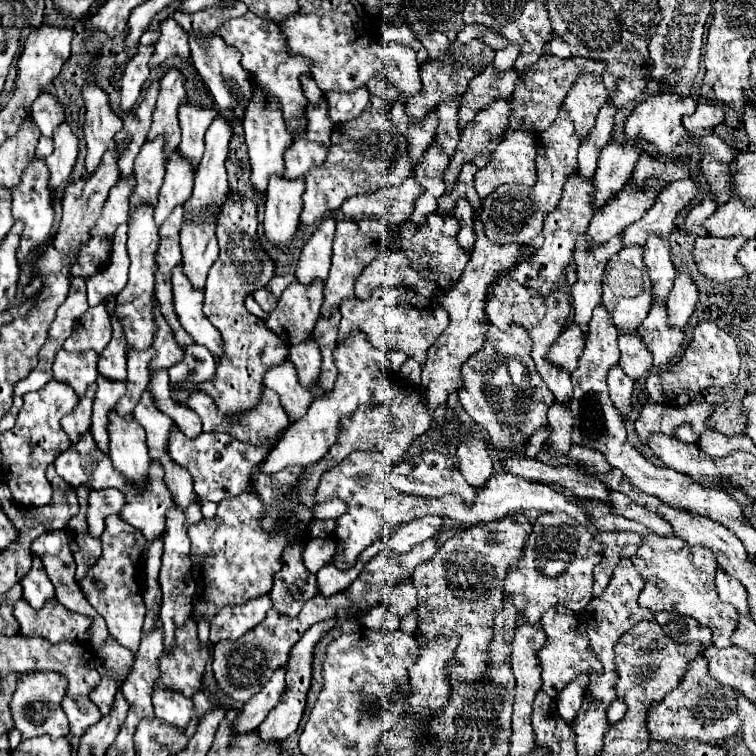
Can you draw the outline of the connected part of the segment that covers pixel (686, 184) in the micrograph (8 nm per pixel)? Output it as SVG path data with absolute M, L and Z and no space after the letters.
M692 178L668 184L656 196L656 202L646 212L646 216L640 218L638 222L630 224L622 232L622 246L638 244L638 246L644 248L646 246L646 238L652 236L652 234L656 234L660 238L668 238L672 228L674 228L676 214L680 210L684 210L694 200L696 194L698 194L698 190L696 190L696 184L694 184Z

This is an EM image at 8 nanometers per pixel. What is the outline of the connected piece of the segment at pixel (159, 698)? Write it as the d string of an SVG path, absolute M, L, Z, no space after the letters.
M156 688L152 702L154 702L156 718L176 726L178 730L186 730L194 710L190 698L174 696L174 692L166 692L166 688Z

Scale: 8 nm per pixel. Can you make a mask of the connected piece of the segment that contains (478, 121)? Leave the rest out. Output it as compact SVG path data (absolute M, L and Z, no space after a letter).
M498 100L490 108L478 112L476 118L462 130L458 152L454 156L456 162L452 160L450 166L456 166L456 170L460 170L462 164L472 162L478 168L484 168L490 160L490 154L504 140L508 114L510 104L506 100Z

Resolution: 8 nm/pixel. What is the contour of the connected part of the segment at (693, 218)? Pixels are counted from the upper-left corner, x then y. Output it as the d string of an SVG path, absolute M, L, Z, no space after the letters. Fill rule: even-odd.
M706 196L702 200L702 204L696 204L684 218L684 230L696 238L700 236L708 236L708 232L702 228L702 220L706 220L706 216L710 216L716 210L716 202L712 196Z

